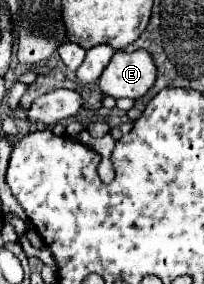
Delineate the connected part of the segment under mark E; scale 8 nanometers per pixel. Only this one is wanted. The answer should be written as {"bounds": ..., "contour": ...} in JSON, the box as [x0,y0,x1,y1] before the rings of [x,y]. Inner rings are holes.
{"bounds":[98,49,156,99],"contour":[[[136,49],[132,53],[116,51],[100,75],[98,83],[104,95],[114,99],[130,97],[138,99],[148,93],[156,81],[156,65],[152,53],[146,49]]]}

